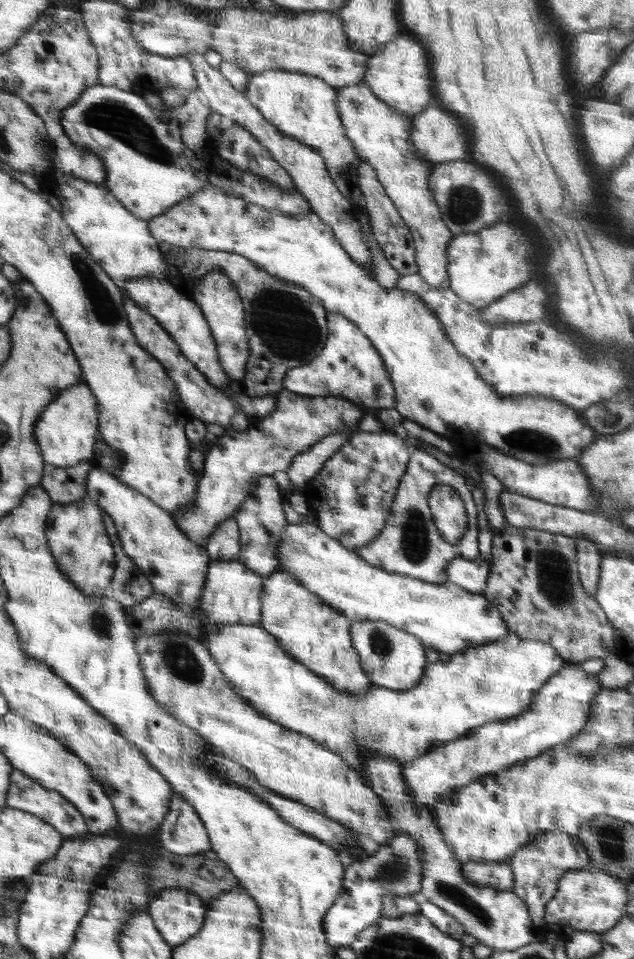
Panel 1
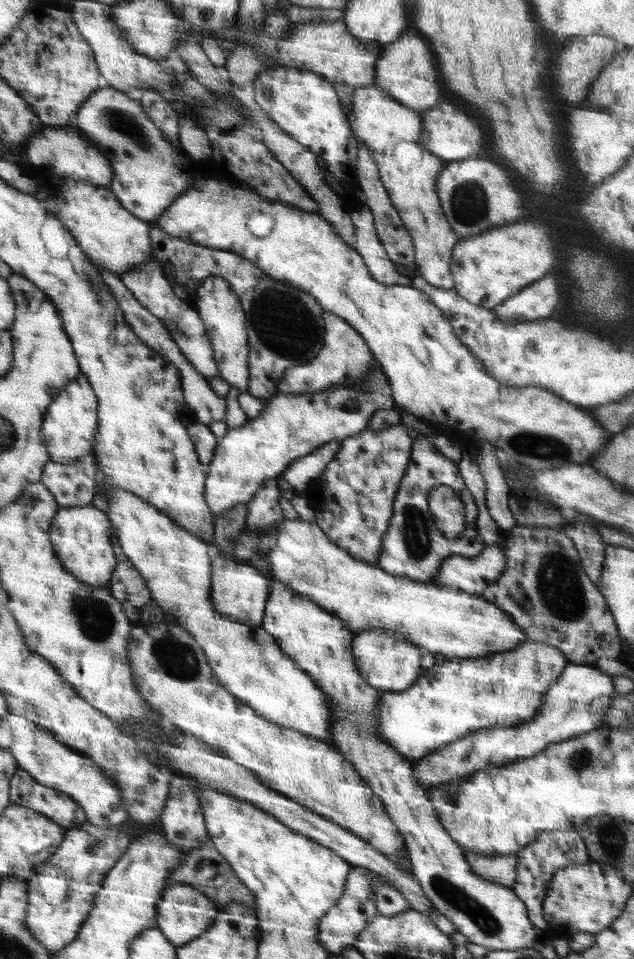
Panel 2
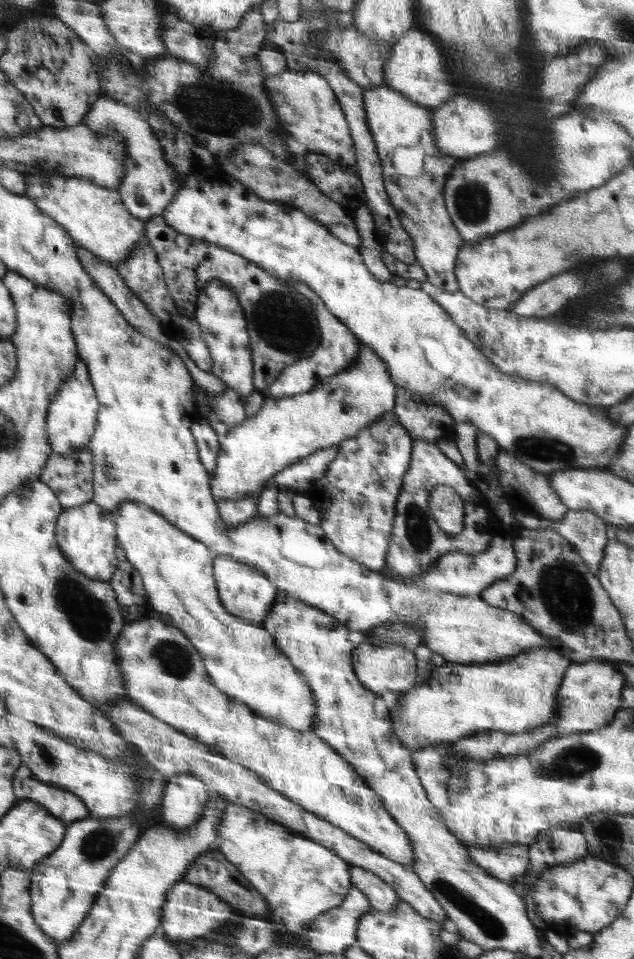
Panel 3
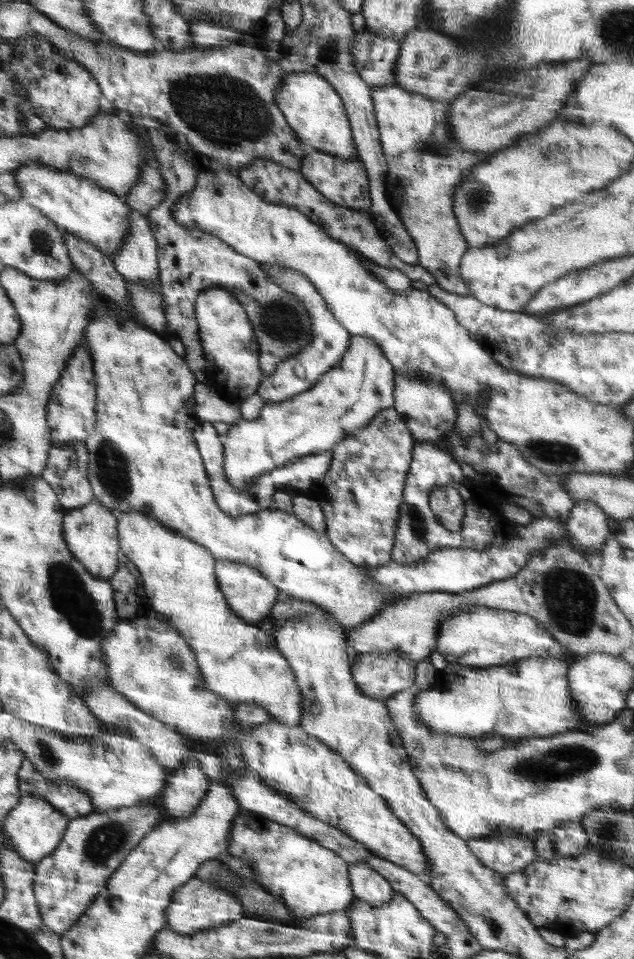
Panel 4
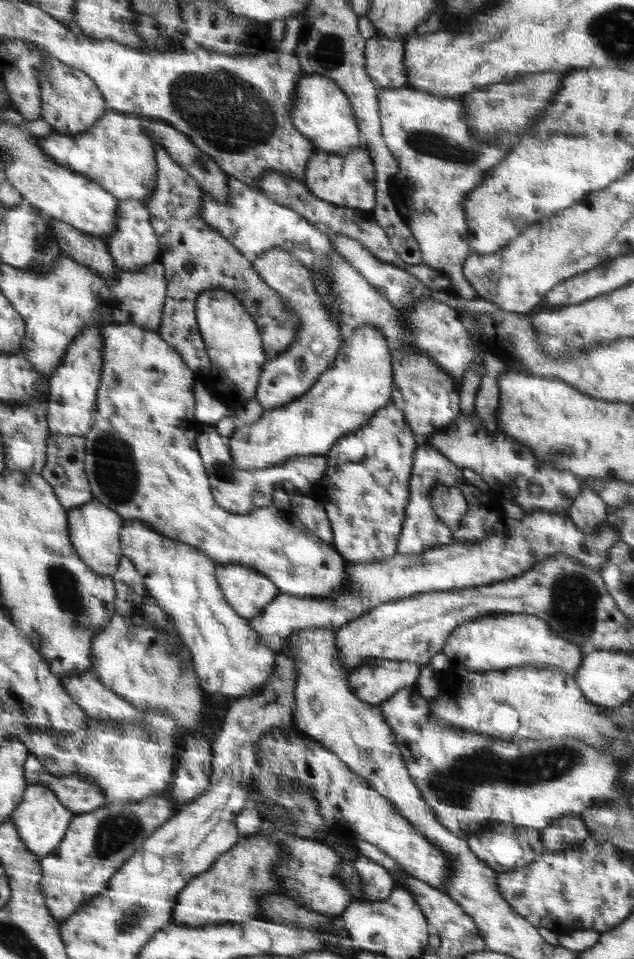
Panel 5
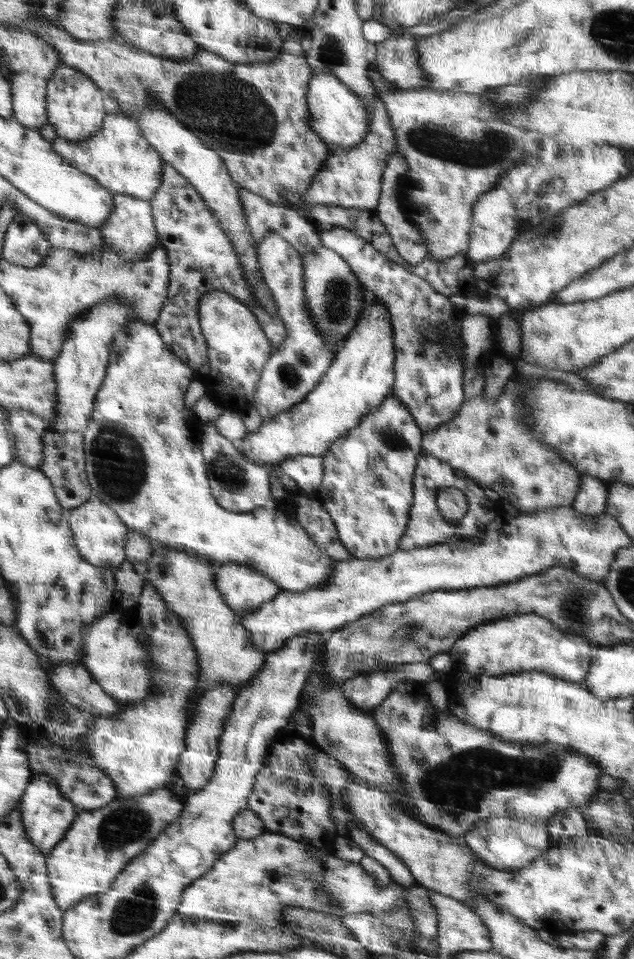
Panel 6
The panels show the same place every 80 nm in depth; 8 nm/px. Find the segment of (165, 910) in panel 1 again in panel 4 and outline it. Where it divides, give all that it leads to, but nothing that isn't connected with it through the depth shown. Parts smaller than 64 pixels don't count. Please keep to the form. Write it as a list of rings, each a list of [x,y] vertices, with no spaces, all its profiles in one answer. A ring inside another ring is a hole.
[[[194,876],[188,883],[178,887],[173,894],[173,900],[168,908],[168,922],[165,927],[180,934],[192,935],[198,931],[223,927],[227,923],[233,923],[244,917],[245,909],[241,900],[237,900],[237,896],[225,888],[219,888],[218,881],[208,883]]]

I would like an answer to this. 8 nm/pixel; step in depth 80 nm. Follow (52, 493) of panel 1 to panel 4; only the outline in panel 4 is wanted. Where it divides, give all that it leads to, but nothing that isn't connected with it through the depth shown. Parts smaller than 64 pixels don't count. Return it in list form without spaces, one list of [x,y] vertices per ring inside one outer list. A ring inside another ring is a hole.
[[[84,441],[58,447],[52,445],[48,462],[40,476],[54,488],[61,504],[67,509],[92,503],[92,482],[89,480],[89,451]]]

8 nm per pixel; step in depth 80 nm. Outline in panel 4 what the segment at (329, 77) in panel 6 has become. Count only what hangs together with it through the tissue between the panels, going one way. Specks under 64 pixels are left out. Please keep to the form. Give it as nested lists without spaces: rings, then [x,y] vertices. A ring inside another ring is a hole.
[[[289,72],[284,83],[277,88],[276,103],[280,106],[290,128],[304,144],[315,149],[342,158],[342,161],[354,161],[357,147],[354,144],[352,125],[345,103],[340,93],[325,79],[316,73]]]

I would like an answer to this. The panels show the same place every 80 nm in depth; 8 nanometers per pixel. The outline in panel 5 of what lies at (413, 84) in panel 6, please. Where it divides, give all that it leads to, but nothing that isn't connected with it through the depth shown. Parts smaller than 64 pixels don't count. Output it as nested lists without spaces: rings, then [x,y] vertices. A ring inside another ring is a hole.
[[[374,35],[367,39],[365,71],[382,89],[404,89],[408,86],[405,39]]]

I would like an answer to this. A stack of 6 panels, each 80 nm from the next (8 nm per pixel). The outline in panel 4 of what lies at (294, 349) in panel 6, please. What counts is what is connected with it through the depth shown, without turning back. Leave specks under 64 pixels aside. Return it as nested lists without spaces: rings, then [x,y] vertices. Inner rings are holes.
[[[261,264],[261,267],[275,283],[278,283],[278,286],[286,289],[286,292],[290,292],[294,298],[298,298],[302,302],[302,306],[307,308],[311,316],[313,340],[309,342],[309,346],[279,364],[277,370],[270,376],[262,376],[262,381],[257,391],[258,396],[261,396],[266,403],[281,403],[316,386],[323,375],[332,371],[338,363],[342,362],[343,356],[349,350],[352,334],[330,312],[321,294],[318,293],[315,286],[302,272],[298,272],[293,268],[287,268],[287,266],[278,266],[277,264]]]

